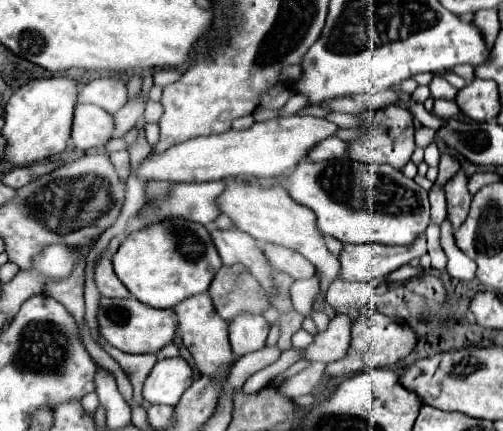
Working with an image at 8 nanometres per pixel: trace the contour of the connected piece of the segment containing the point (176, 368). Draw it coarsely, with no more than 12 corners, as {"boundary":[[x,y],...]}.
{"boundary":[[183,358],[157,360],[143,386],[151,404],[175,406],[193,372]]}

